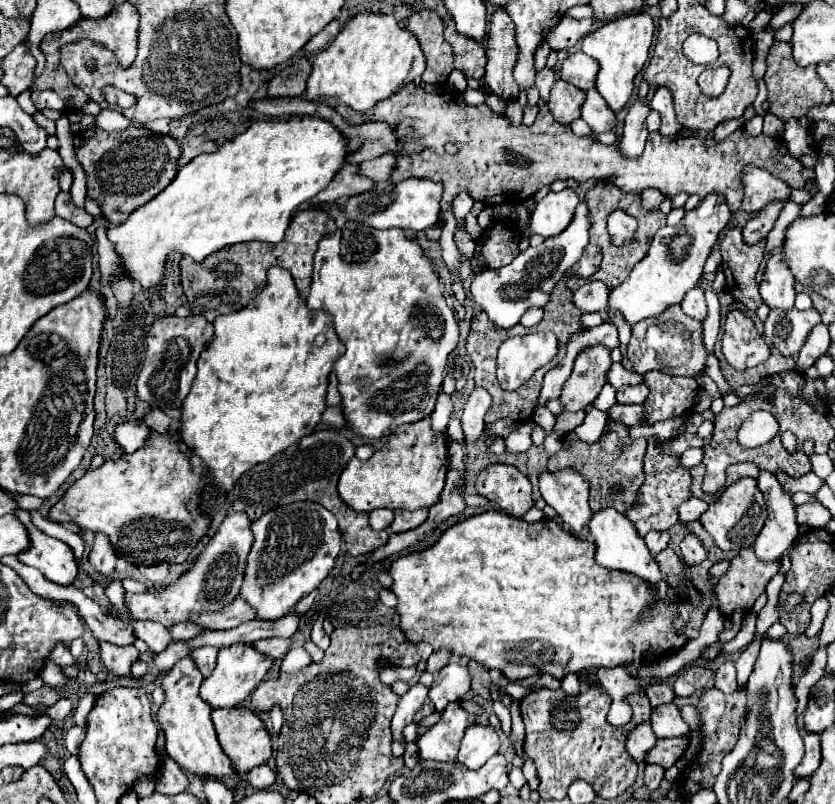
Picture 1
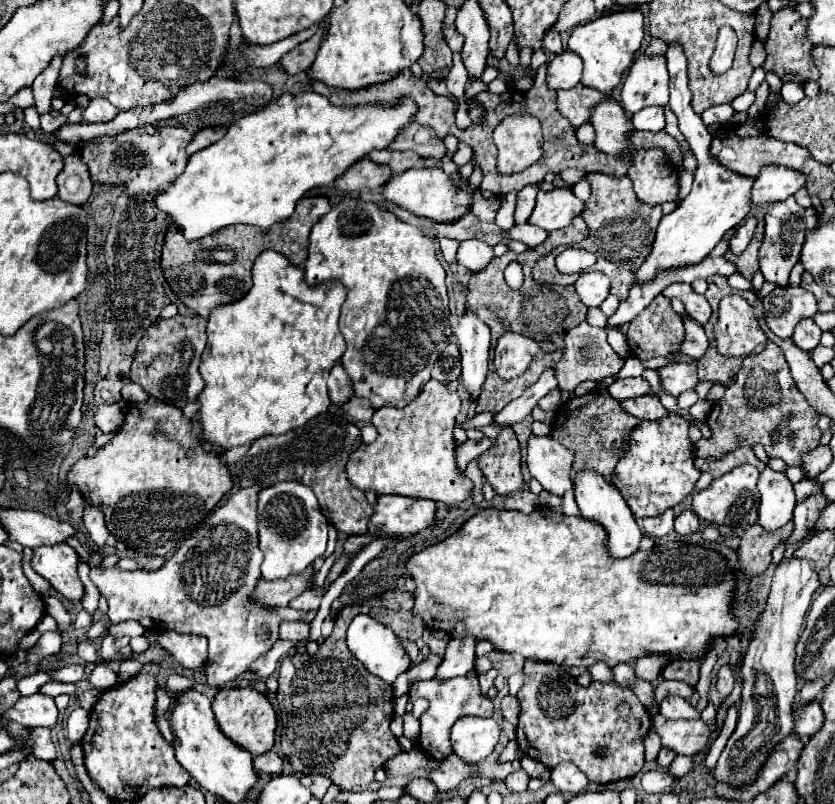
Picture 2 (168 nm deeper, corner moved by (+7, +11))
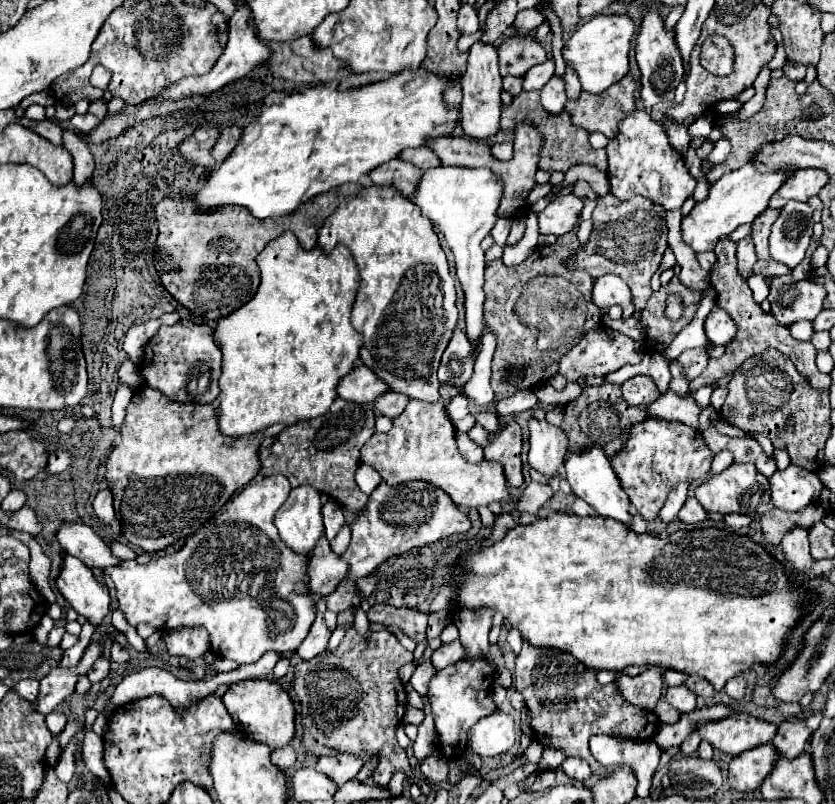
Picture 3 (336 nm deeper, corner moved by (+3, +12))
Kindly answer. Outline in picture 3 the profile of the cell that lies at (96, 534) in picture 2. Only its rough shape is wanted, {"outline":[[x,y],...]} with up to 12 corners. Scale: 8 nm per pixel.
{"outline":[[100,484],[100,492],[92,502],[94,516],[102,524],[114,520],[112,494]]}

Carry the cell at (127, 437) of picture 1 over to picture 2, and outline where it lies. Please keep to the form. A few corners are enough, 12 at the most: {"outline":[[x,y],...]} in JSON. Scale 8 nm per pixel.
{"outline":[[100,405],[94,423],[102,433],[122,425],[126,405]]}

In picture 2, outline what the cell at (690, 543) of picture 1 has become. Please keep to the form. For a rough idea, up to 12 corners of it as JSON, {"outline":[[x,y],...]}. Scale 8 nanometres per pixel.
{"outline":[[684,509],[674,523],[680,535],[700,529],[698,515]]}

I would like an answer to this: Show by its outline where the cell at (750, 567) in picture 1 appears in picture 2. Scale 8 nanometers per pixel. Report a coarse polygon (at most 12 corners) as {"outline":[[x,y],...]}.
{"outline":[[794,521],[766,533],[750,525],[740,541],[748,579],[766,571],[772,551],[794,531]]}

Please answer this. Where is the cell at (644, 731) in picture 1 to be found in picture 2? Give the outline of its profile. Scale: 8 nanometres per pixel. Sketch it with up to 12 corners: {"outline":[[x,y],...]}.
{"outline":[[650,731],[644,739],[646,761],[656,761],[662,749],[660,737]]}

